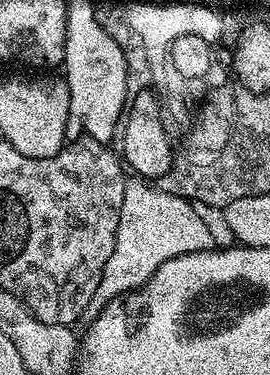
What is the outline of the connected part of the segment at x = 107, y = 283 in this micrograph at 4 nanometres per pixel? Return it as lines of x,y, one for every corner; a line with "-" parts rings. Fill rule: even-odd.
129,176
124,185
118,237
115,238
114,252
106,261
99,292
110,291
111,296
118,297
147,283
150,276
174,256
214,248
209,226
198,216
191,200
160,190
141,176

